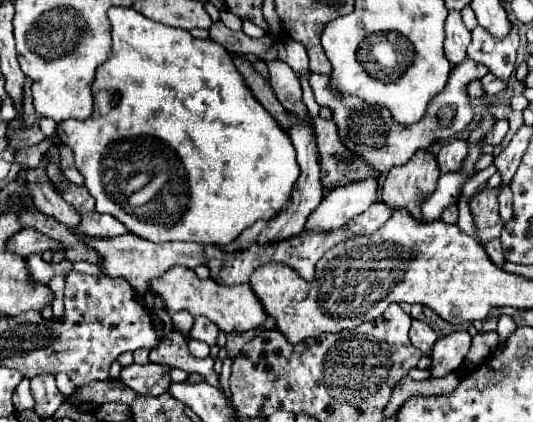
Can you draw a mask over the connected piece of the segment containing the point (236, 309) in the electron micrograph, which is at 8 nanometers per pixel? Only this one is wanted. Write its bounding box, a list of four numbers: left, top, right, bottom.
[149,266,269,334]

